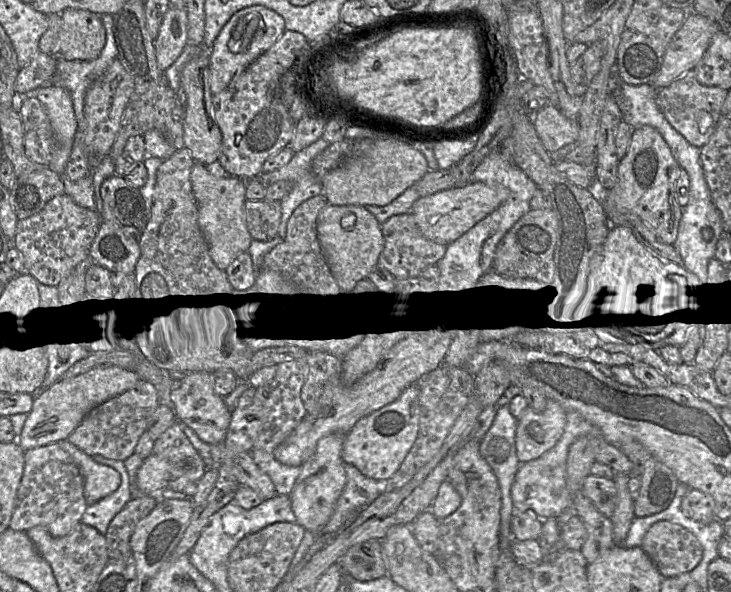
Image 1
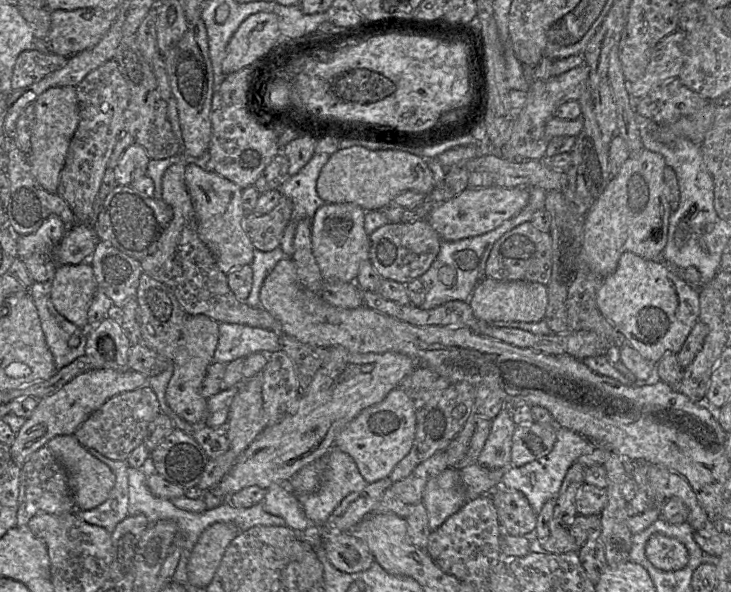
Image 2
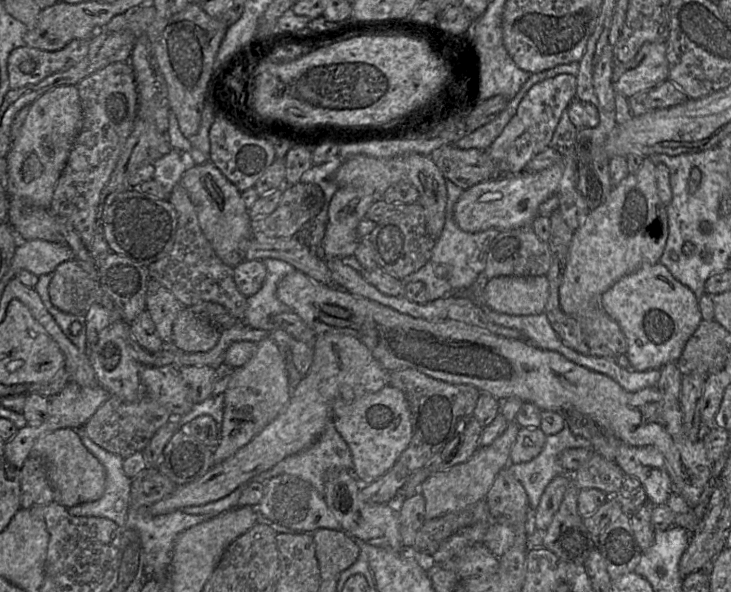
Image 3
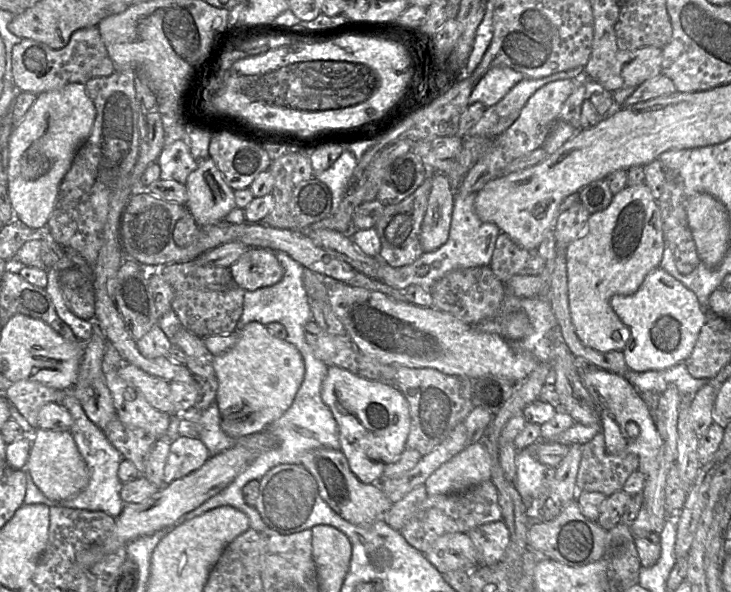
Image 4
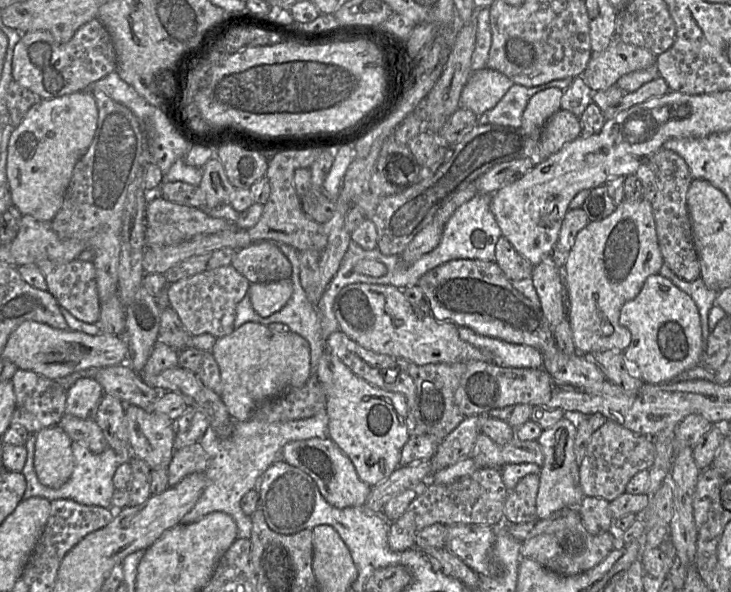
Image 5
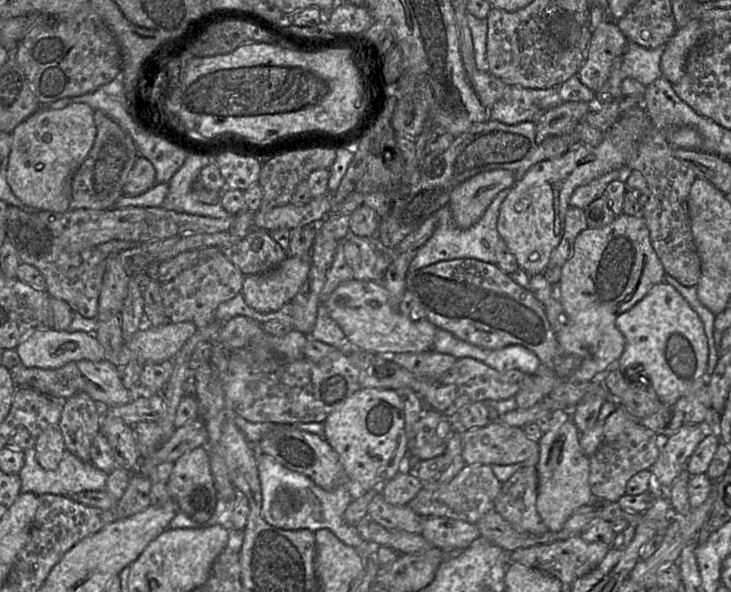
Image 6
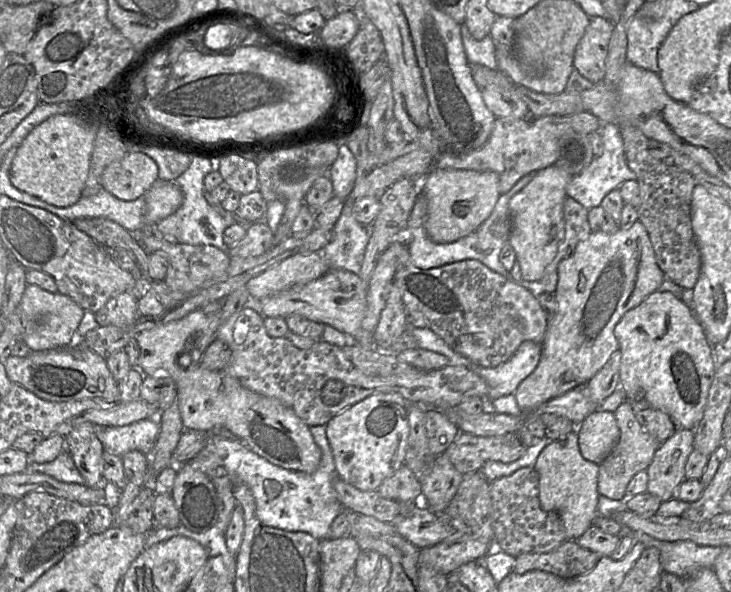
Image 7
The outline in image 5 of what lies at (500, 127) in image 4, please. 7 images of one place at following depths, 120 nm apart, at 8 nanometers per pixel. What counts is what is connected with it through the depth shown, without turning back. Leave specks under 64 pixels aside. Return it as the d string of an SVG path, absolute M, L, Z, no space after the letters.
M573 79L553 80L535 87L513 84L493 109L486 111L478 117L478 124L495 124L520 128L523 112L534 94L553 87L564 91L572 83Z

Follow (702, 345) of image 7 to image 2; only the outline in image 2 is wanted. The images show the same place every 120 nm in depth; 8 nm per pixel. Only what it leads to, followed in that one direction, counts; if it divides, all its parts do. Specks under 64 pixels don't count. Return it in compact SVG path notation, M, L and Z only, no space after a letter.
M624 252L615 271L602 279L596 293L596 304L622 340L655 365L666 352L677 354L698 322L698 293L699 289L679 278L663 261Z

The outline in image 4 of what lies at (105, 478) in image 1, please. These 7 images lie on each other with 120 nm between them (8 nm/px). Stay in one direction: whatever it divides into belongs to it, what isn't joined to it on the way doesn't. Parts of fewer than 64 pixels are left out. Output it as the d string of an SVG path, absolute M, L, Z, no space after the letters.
M35 430L28 456L28 469L39 490L54 501L76 497L89 482L88 467L77 449L71 431Z

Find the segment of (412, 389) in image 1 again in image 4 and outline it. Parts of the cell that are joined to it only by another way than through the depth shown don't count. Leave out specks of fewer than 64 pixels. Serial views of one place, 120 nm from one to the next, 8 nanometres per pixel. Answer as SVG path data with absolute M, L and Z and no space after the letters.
M336 366L327 368L321 398L335 419L340 450L351 471L364 484L378 484L387 465L406 448L410 427L406 399L390 385L363 379Z

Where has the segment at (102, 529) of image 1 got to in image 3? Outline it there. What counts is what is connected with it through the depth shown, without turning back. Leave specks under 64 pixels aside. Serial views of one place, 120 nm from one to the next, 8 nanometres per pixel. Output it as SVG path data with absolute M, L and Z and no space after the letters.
M84 425L74 429L83 445L104 466L106 483L103 495L96 501L67 508L73 516L95 516L112 520L120 528L126 528L127 513L131 505L130 489L132 479L123 470L123 461L118 454L106 451L94 443L85 433Z

